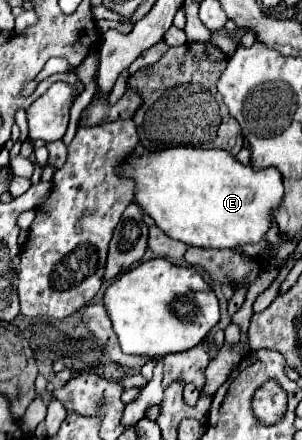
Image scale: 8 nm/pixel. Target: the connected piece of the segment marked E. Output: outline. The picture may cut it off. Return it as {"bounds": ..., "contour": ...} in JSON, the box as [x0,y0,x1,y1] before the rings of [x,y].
{"bounds":[122,148,284,250],"contour":[[[166,148],[158,152],[142,152],[122,166],[122,174],[136,182],[138,206],[156,222],[156,226],[170,238],[188,246],[216,248],[216,250],[240,250],[244,244],[256,244],[266,238],[268,228],[274,222],[274,212],[284,198],[282,174],[276,168],[256,170],[240,164],[224,150],[198,150],[198,148]]]}

